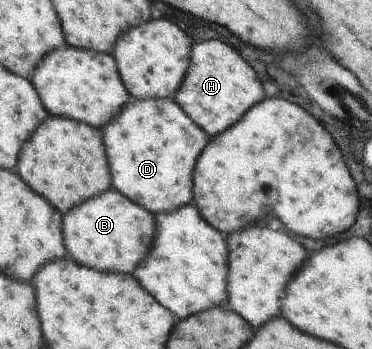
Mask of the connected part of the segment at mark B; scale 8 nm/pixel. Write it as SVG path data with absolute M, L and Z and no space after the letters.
M112 187L61 215L63 244L68 255L78 264L101 272L132 274L146 260L154 241L155 216Z

